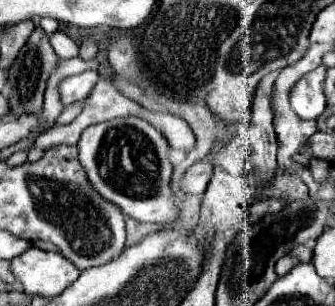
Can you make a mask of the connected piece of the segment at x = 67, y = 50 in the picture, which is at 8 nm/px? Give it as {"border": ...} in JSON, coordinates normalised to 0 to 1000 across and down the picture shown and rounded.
{"border":[[[179,101],[158,111],[149,141],[176,190],[206,193],[236,183],[233,147],[221,141],[209,121]]]}

